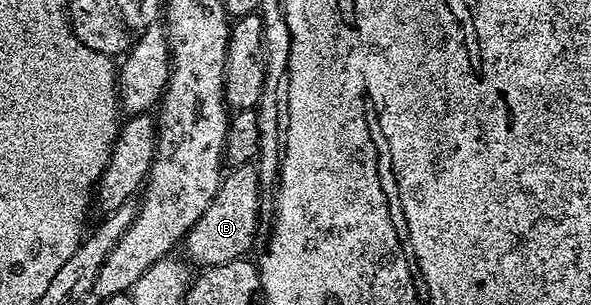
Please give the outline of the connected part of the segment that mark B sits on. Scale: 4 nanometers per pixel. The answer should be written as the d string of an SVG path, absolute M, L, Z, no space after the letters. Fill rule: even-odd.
M255 165L233 166L223 175L218 192L206 212L189 228L182 243L182 250L188 253L189 263L197 262L197 267L217 266L243 259L252 246L252 237L256 234L256 213L260 210L260 182L256 179Z

